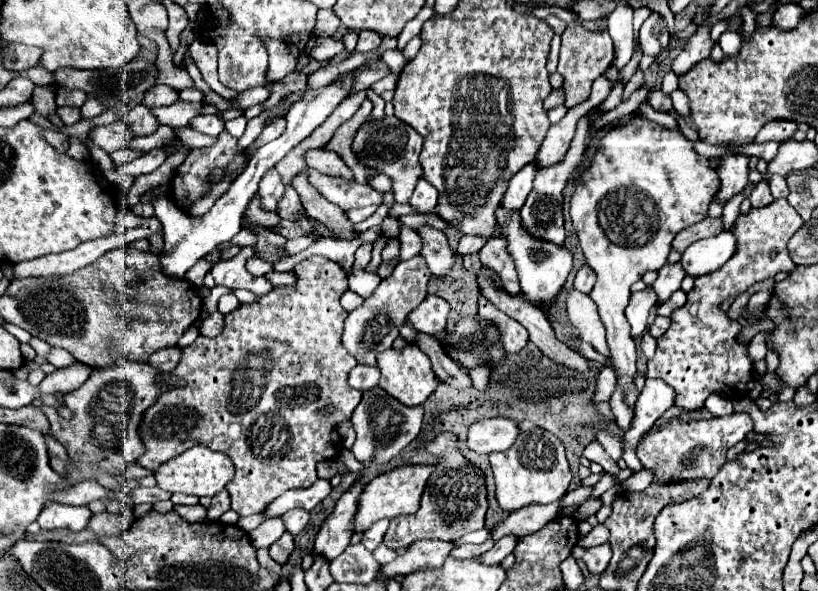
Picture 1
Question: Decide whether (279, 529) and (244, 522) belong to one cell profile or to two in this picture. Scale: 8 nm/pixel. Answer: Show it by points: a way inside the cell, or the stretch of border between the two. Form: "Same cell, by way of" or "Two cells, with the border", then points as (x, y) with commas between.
Two cells, with the border (248, 533), (256, 529), (258, 526), (260, 526), (268, 519)

